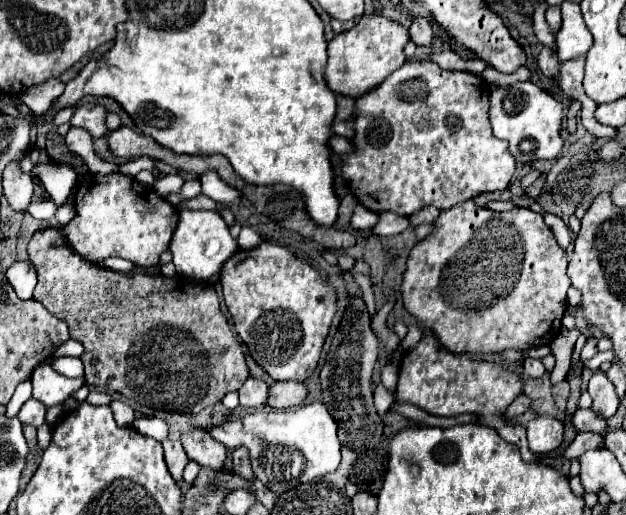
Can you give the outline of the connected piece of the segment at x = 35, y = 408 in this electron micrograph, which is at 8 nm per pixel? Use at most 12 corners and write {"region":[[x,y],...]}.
{"region":[[30,400],[22,406],[18,420],[38,428],[44,424],[44,404]]}

